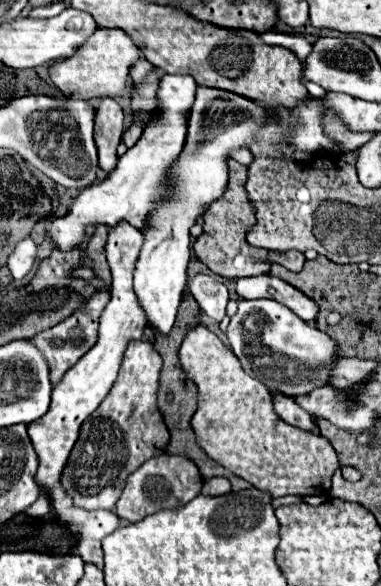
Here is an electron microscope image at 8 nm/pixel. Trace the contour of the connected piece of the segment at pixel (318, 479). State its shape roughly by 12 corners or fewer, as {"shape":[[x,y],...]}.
{"shape":[[204,324],[180,366],[202,450],[274,498],[326,494],[338,458],[274,414]]}

